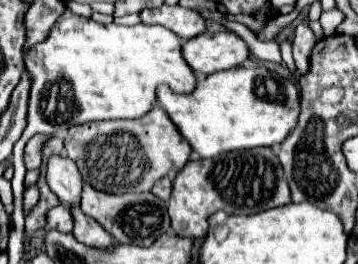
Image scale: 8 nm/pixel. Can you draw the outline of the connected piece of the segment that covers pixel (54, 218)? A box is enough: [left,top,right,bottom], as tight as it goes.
[46,205,74,233]

